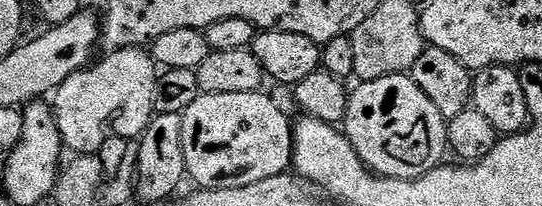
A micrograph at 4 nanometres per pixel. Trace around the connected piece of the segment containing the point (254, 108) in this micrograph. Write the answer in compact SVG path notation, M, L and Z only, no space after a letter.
M263 90L259 91L251 91L250 93L214 93L213 95L205 95L200 94L199 97L194 101L194 105L190 105L184 111L183 115L180 116L180 120L182 121L182 153L184 154L184 170L186 172L187 178L189 180L193 179L193 184L199 185L201 188L206 187L237 187L238 185L250 185L250 181L262 181L265 177L274 177L275 175L285 174L293 166L292 161L292 133L294 130L293 120L288 120L288 115L283 111L282 108L279 107L278 104L275 103L274 100L271 99L270 96L264 95L265 92Z

